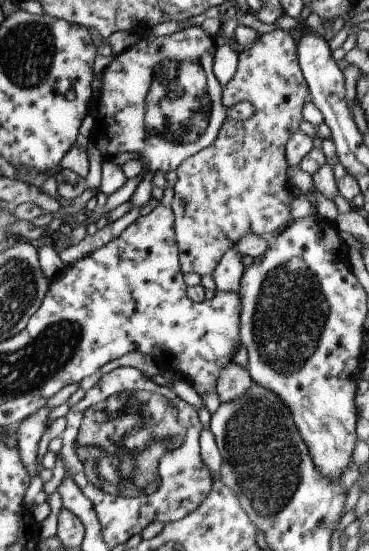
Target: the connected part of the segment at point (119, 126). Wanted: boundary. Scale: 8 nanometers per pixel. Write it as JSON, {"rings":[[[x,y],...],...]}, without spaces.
{"rings":[[[189,26],[182,31],[164,36],[143,37],[133,46],[112,56],[112,60],[101,71],[102,86],[95,99],[93,115],[95,125],[89,136],[103,159],[117,153],[135,153],[141,155],[141,161],[147,165],[142,180],[129,198],[129,205],[141,207],[153,202],[151,194],[153,173],[175,171],[181,161],[195,155],[210,146],[225,119],[243,120],[251,117],[253,107],[247,101],[241,101],[229,107],[221,103],[221,85],[212,72],[213,54],[216,46],[213,39],[201,29],[201,26]]]}

